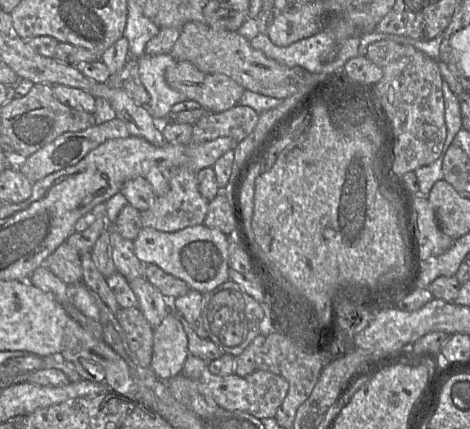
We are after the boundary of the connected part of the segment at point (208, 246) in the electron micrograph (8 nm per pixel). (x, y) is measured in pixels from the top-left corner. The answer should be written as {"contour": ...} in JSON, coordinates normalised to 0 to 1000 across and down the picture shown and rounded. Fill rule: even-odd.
{"contour":[[[434,522],[372,541],[345,541],[302,529],[283,562],[289,599],[306,615],[330,615],[349,634],[394,655],[409,676],[440,683],[487,650],[489,555],[460,531]]]}

